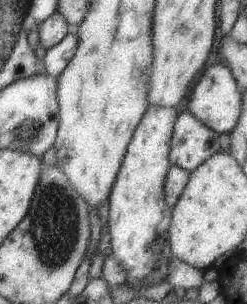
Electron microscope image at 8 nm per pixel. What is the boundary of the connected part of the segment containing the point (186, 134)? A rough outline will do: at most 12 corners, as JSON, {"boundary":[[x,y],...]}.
{"boundary":[[180,112],[170,138],[170,165],[187,172],[221,151],[218,137]]}

